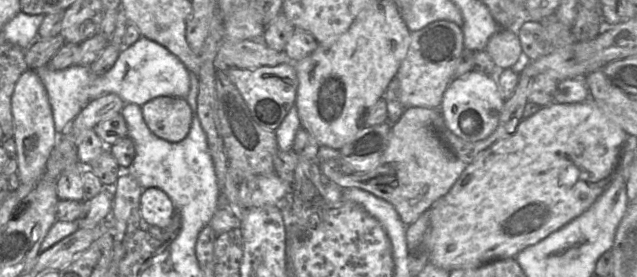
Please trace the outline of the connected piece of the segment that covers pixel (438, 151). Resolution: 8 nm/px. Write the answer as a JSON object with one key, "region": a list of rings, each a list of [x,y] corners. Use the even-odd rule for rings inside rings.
{"region":[[[405,108],[399,120],[391,126],[387,147],[377,165],[367,173],[347,175],[336,172],[334,179],[343,188],[358,188],[389,202],[405,225],[414,223],[450,191],[468,165],[437,134],[438,117],[440,108]]]}

